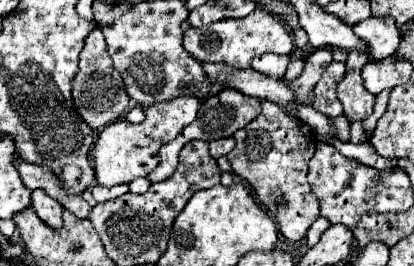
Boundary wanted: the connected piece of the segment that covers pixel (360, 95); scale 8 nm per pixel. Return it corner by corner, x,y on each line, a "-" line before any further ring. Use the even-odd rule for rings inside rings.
349,51
345,61
347,71
341,79
341,85
337,85
337,97
349,121
355,121
355,119
363,121
373,111
375,97
363,87
363,79
361,79
361,69
365,63
367,63
365,53

